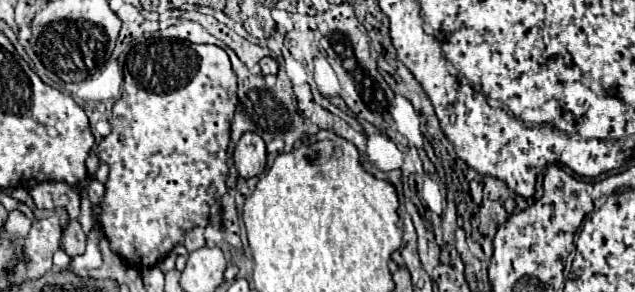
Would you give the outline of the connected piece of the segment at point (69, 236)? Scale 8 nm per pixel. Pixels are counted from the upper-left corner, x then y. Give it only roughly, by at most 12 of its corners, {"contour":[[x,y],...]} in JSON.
{"contour":[[70,220],[62,234],[68,256],[84,254],[86,234],[78,220]]}

